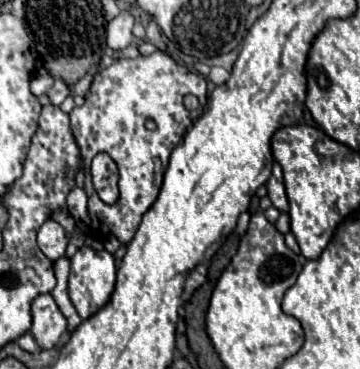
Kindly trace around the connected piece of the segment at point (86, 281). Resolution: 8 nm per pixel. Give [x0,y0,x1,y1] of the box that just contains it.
[69,248,115,320]

